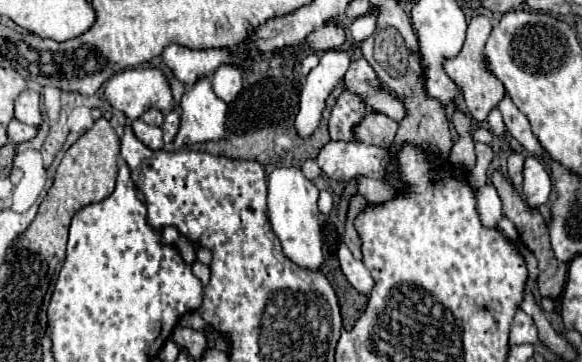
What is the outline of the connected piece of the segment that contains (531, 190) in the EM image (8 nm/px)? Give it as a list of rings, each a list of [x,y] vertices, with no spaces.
[[[528,154],[522,176],[524,176],[522,192],[524,192],[526,204],[532,208],[546,204],[550,198],[550,192],[552,192],[552,180],[550,180],[550,174],[544,168],[544,164],[538,158]]]

